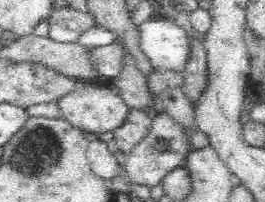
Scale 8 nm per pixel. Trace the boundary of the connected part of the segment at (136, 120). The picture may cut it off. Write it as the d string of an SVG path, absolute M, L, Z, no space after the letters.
M130 109L127 123L115 129L109 137L111 145L115 146L117 151L122 151L124 155L128 155L132 149L138 146L138 143L146 138L152 120L153 118L147 113Z

